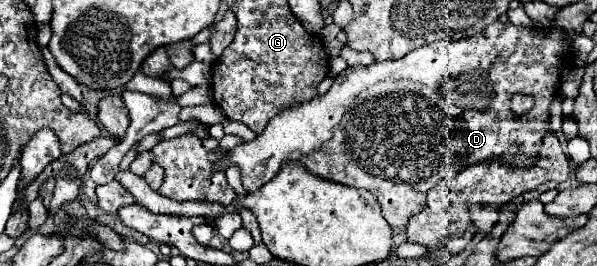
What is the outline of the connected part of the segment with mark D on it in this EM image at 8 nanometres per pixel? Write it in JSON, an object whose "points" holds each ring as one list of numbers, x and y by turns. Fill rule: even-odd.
{"points":[[493,22,489,24,489,28,485,28,485,32,479,32,471,38,463,38,463,40,439,40,427,46,421,46,413,52,409,52,407,56,403,56,401,60,389,60,389,62,373,62,369,66,353,66,347,68,341,74,341,82,339,78,333,82,333,86,329,88,327,94,315,96,313,100,299,104,297,108,289,108,289,112,281,112,277,114,273,120,269,120,269,124,265,126,265,130,255,136,251,142,241,142,239,146,235,146,231,152,225,152,223,158,219,162,215,162,215,170,225,172,229,166,237,166,241,170,241,180,247,192,257,192,261,186,265,186,279,170,285,162,301,162,311,174,323,178,323,180,331,180,337,184,345,184,345,186,353,186,353,188,365,188,369,190,377,202,381,204,381,214,383,218,389,222,391,228,403,228,407,226,409,218,415,216,417,212,421,212,425,208,425,196,427,192,445,178,453,178,453,174,459,174,461,170,465,170,471,164,477,162,511,162,513,166,517,164,519,168,529,168,535,162,535,154,541,146,541,140,547,132,549,126,549,104,553,100,553,96,559,90,559,78,563,68,567,66,567,62,571,62,571,54,561,46,563,34,559,30,531,30,531,28,523,28,523,26,515,26,515,24,501,24,501,22],[513,94,531,94,535,98,535,108,525,114,525,116,515,116,509,110,509,100],[433,106,441,108,443,114,433,114]]}

